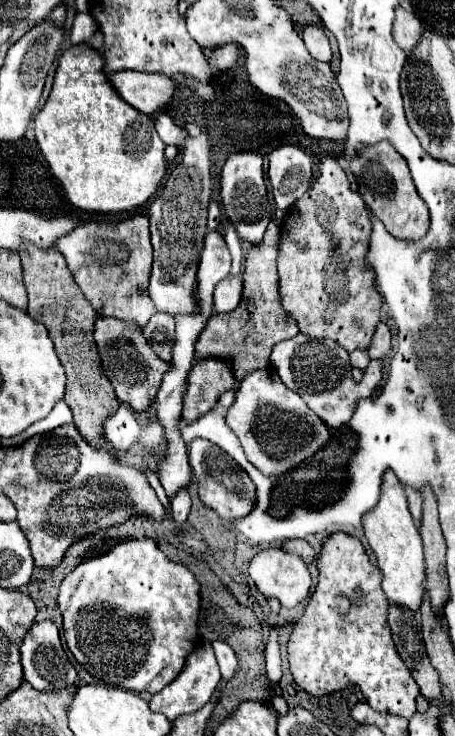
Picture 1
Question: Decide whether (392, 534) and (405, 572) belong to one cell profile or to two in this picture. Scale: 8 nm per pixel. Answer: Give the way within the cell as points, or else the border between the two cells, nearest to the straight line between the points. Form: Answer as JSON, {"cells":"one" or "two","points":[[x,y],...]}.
{"cells":"one","points":[[394,551]]}

